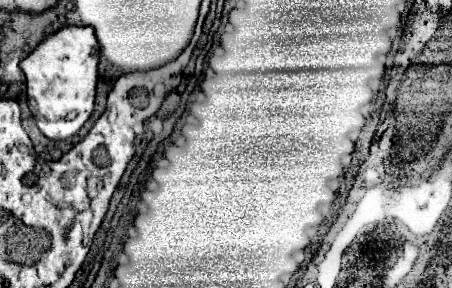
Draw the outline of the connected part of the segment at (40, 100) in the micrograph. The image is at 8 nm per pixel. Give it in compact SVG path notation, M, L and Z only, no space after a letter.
M66 26L48 36L38 48L20 62L26 74L28 104L38 128L50 140L66 140L74 136L92 116L96 82L98 82L100 46L90 26Z

